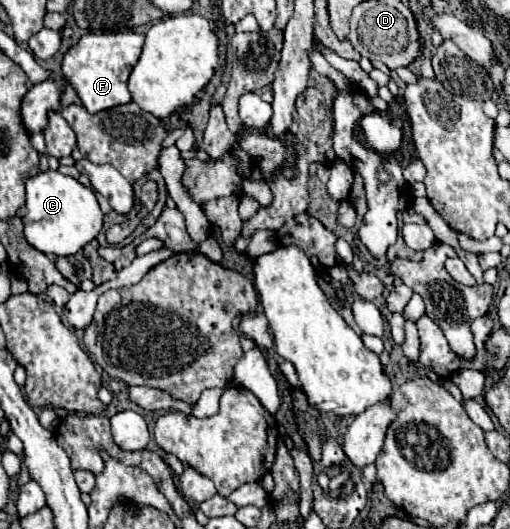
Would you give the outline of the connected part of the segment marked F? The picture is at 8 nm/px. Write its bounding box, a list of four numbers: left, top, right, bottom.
[63,32,145,114]

